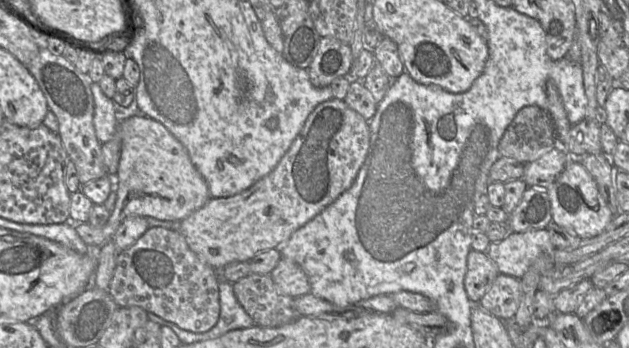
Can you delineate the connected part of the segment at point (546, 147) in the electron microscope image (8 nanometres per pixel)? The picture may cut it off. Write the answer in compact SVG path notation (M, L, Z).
M523 107L505 130L498 150L500 158L529 163L542 157L558 144L555 124L545 109Z

